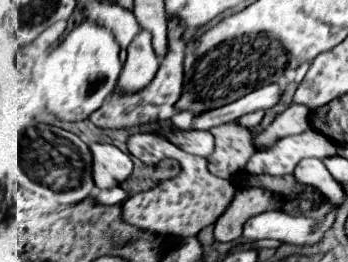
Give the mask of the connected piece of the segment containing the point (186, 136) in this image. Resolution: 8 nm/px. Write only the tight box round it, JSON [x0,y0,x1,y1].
[167,130,215,158]

